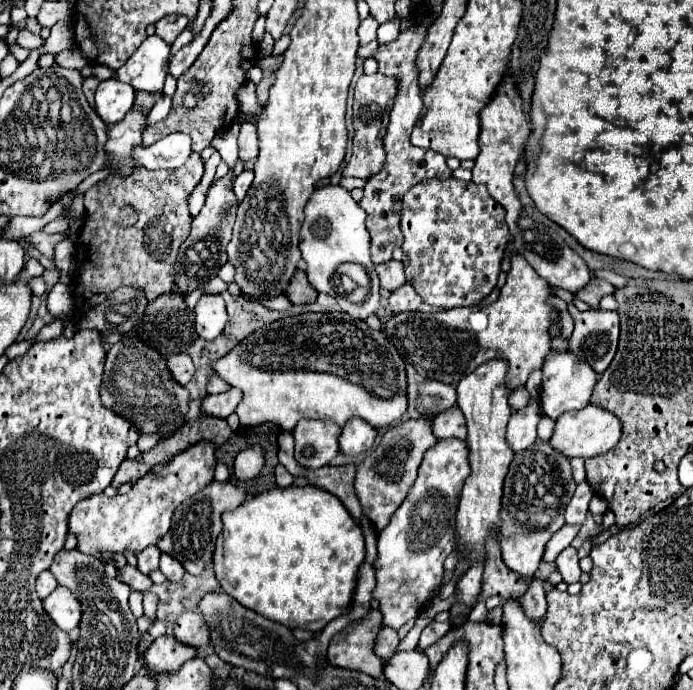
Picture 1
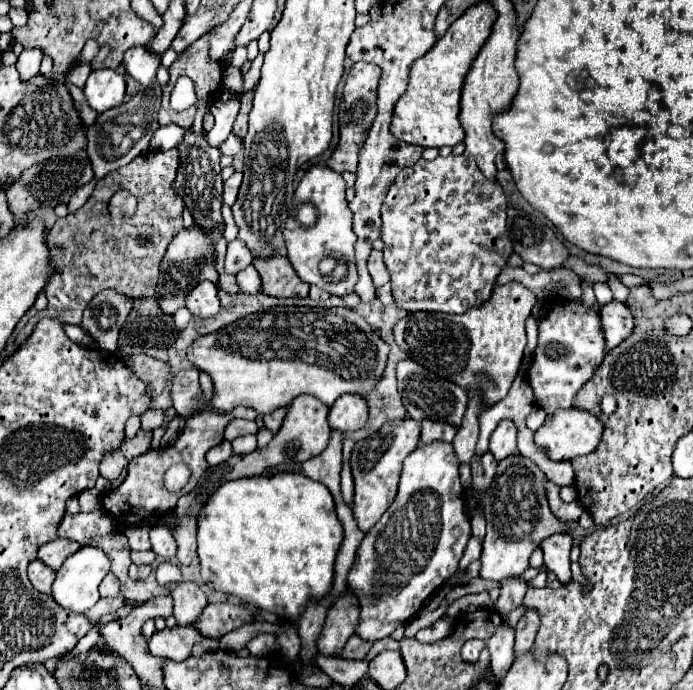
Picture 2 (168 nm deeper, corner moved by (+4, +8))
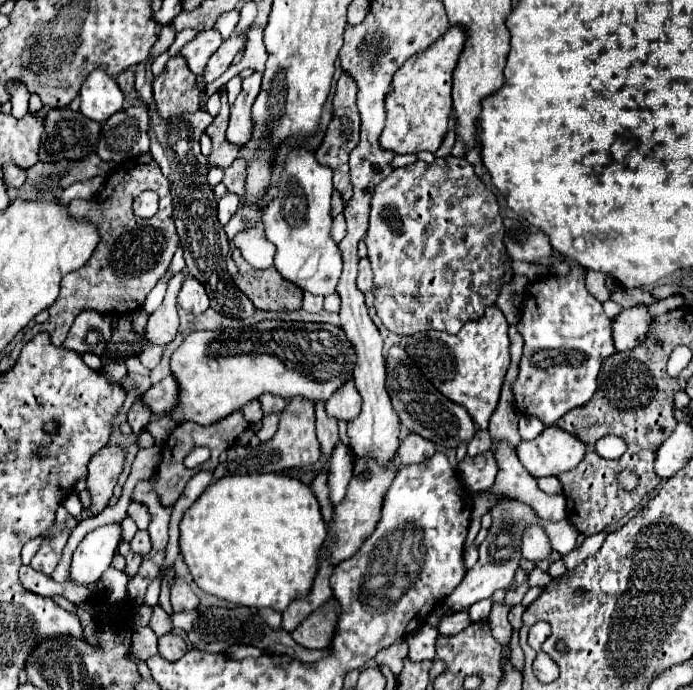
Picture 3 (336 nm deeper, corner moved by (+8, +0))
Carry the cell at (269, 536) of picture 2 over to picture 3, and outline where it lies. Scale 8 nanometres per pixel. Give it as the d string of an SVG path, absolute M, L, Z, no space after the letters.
M277 473L227 475L211 483L185 511L179 529L179 549L199 589L235 605L255 609L271 607L279 613L283 613L293 599L309 595L327 539L327 525L313 491L297 479Z

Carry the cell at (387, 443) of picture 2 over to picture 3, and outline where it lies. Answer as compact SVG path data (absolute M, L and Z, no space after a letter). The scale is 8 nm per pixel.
M355 457L353 477L349 481L347 495L335 507L333 513L333 531L337 535L337 545L329 545L333 565L349 559L357 551L357 547L361 547L369 539L369 535L373 535L377 527L377 519L381 517L381 503L385 499L385 491L389 491L389 483L393 483L395 475L397 475L397 467L381 467L377 459Z

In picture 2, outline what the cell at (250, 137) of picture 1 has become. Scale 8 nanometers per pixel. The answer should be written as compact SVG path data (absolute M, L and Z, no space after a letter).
M229 135L229 137L219 145L219 151L221 151L223 155L235 155L237 151L241 151L241 147L243 147L243 141L237 139L235 135Z

